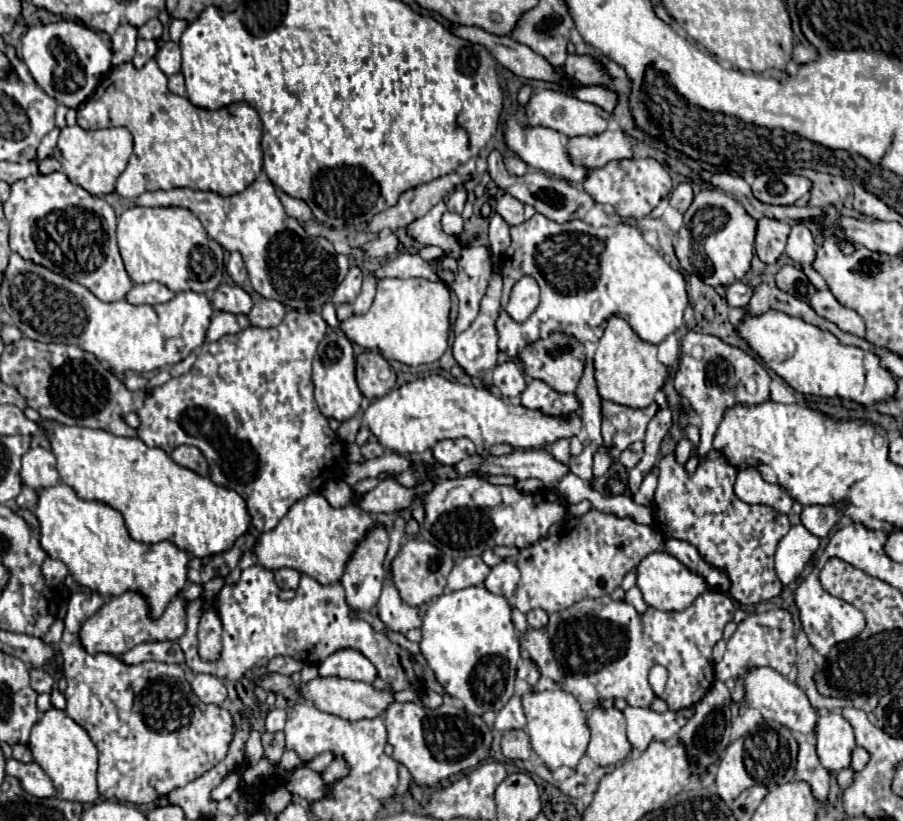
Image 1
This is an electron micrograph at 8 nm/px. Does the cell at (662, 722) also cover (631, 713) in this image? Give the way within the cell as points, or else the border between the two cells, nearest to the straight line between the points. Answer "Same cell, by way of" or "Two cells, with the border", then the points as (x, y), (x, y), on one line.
Same cell, by way of (647, 717)

